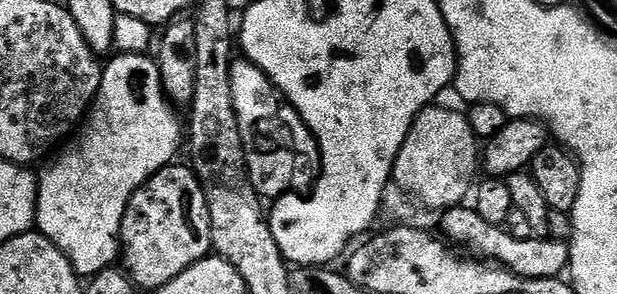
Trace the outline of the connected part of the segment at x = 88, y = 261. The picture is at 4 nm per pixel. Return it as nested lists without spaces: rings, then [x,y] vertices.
[[[128,54],[114,55],[114,60],[110,64],[106,63],[101,70],[101,85],[97,91],[93,104],[80,125],[79,131],[68,141],[69,149],[58,158],[54,164],[46,163],[45,169],[39,172],[37,181],[37,219],[35,221],[36,231],[47,237],[49,241],[63,253],[71,262],[71,266],[77,272],[78,277],[92,278],[97,276],[104,268],[114,267],[118,263],[121,250],[121,219],[127,210],[127,202],[135,194],[137,188],[142,188],[149,179],[167,165],[174,163],[177,151],[183,148],[183,124],[177,121],[174,105],[169,103],[163,90],[163,82],[159,74],[159,66],[152,55],[142,54],[140,56],[131,56]]]

